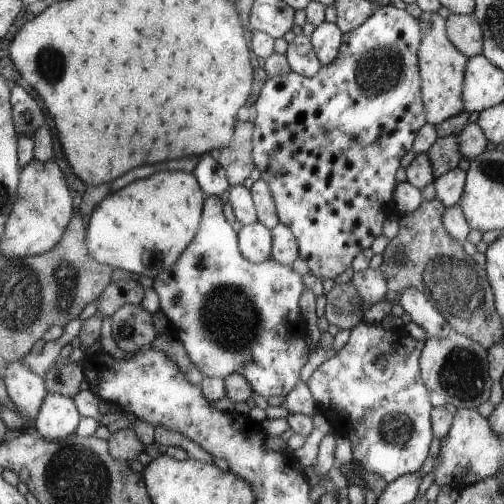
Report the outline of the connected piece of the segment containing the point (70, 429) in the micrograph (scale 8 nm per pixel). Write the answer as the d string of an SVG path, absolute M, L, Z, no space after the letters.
M48 393L34 420L34 427L46 440L62 440L74 434L80 419L73 397Z

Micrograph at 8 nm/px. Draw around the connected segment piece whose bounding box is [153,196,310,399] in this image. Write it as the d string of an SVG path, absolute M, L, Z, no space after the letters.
M210 196L210 198L206 200L205 216L201 220L201 230L197 232L197 236L193 242L186 247L181 258L178 259L172 267L167 268L165 271L162 271L160 275L153 278L153 290L156 291L159 296L159 309L168 317L172 328L171 335L183 342L190 360L196 365L196 368L204 374L204 377L224 379L228 375L242 373L242 376L245 376L246 380L252 385L255 394L265 396L267 399L270 398L270 396L285 398L289 392L292 392L294 388L298 386L300 370L302 370L302 366L308 362L308 354L310 354L310 352L308 352L308 344L306 344L306 334L304 334L304 330L300 328L302 318L300 318L300 312L298 312L298 310L300 310L298 300L300 300L300 296L302 296L302 292L304 292L304 282L302 282L302 276L292 270L292 266L282 266L281 262L272 258L260 264L254 264L241 250L238 250L239 238L240 236L236 236L232 224L226 220L226 216L224 216L224 212L222 212L222 202L220 202L220 199L217 196Z

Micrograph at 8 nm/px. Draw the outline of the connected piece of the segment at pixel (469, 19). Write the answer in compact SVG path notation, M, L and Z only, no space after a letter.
M473 14L455 15L447 18L450 42L458 52L468 58L482 55L483 34L480 23Z

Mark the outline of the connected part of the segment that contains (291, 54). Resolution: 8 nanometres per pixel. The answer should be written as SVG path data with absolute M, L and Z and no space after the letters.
M306 35L295 36L285 52L289 67L303 77L314 76L322 66L316 56L311 38Z

